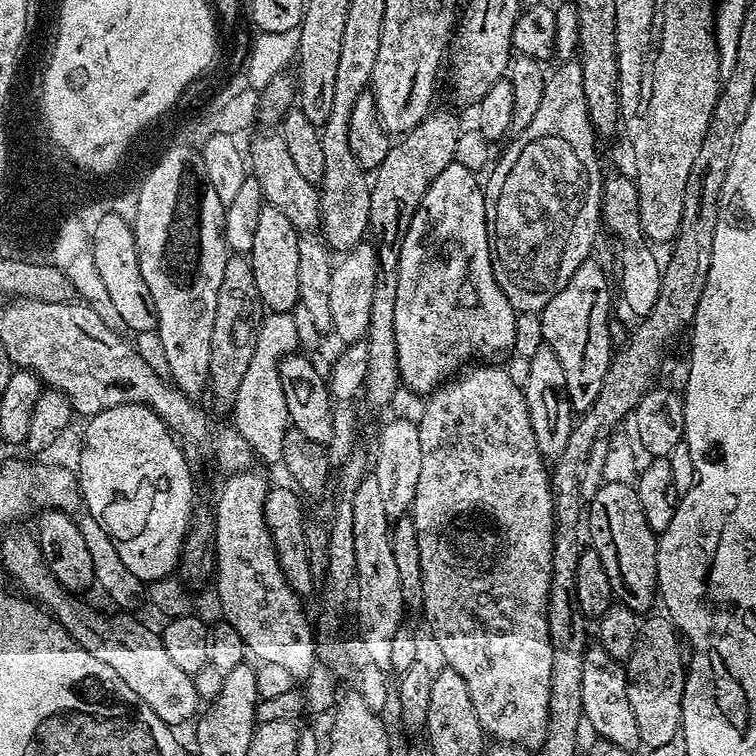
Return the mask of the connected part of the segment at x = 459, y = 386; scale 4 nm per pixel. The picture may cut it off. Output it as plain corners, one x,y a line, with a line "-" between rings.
481,363
479,366
468,366
459,374
453,375
451,379
440,385
435,392
427,397
424,404
424,413
418,416
418,439
422,445
422,470
418,477
418,490
414,494
410,519
414,522
414,530
418,530
418,558
422,558
422,594
424,595
424,607
422,615
428,619
428,628
444,655
443,663
452,668
462,679
466,681
466,690
470,690
470,702
474,702
474,714
478,714
478,722
484,727
485,733
493,741
501,744
519,744
521,748
539,750
548,733
548,703
550,702
550,666
552,665
552,647
550,646
550,630
548,629
548,595
550,594
550,574
552,573
552,531
556,525
556,501
552,491
550,479
550,468
544,456
538,450
538,442
534,442
534,430
530,426
530,414
526,410
524,401
524,389
504,366
496,364

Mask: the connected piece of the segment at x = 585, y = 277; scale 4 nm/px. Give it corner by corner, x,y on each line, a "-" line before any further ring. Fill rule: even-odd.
589,258
574,270
574,278
546,302
546,306
538,313
542,322
542,334
544,343
554,354
558,354
558,362
562,362
562,371
566,374
566,394
572,404
573,413
582,414
594,406
594,398
602,394
602,382
606,378
606,370
610,366
614,355
612,348
612,328
608,325
608,319
612,316
612,292
608,289
608,276
604,273
602,265
596,258

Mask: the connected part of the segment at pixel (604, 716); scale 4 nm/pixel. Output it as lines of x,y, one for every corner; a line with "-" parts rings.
589,646
584,652
582,710
587,727
589,724
599,739
614,742
614,746
622,746
622,750
630,750
633,753
641,747
638,725
628,697
628,673
625,665
619,660
610,658
610,654
606,654
606,650
599,646

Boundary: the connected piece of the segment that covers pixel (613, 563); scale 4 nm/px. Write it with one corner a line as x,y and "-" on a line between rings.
604,482
601,488
592,496
592,505
586,508
586,536
590,539
590,546
602,558
602,566
606,570
606,578
610,578
612,595
621,604
638,614
649,611
652,603
657,603
658,589
656,587
656,567
658,554
656,553
657,533
650,530
646,522
646,514
642,514
642,502
638,502
638,494
632,484
622,482

